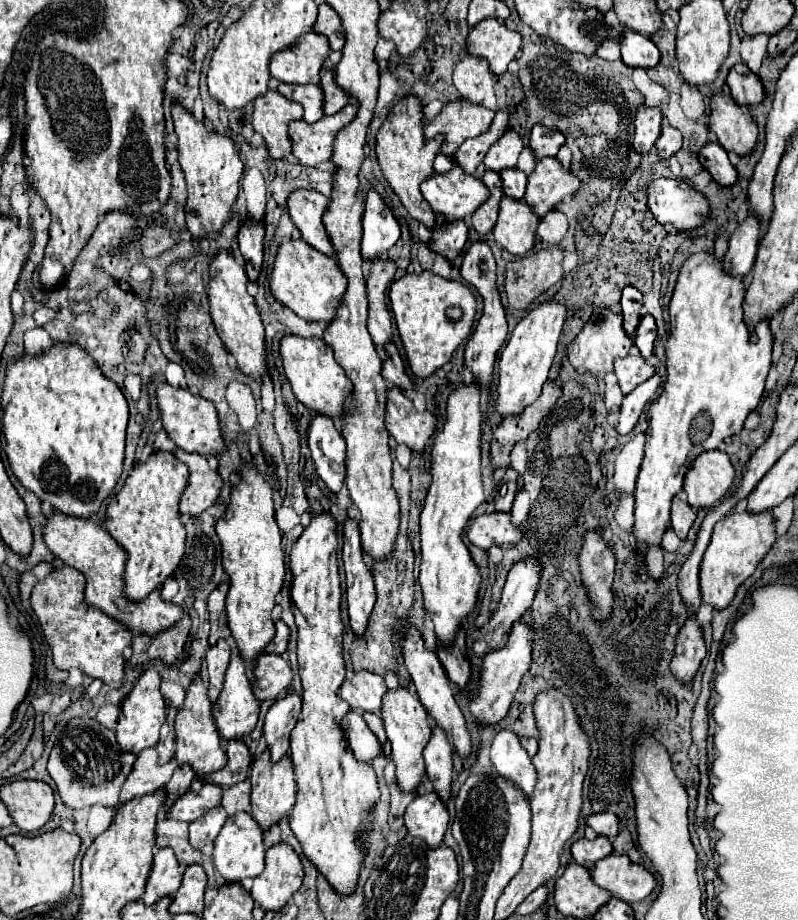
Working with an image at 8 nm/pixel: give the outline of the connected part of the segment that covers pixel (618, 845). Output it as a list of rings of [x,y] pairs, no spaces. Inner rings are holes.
[[[621,830],[621,834],[617,834],[617,838],[615,838],[615,842],[613,842],[613,848],[615,848],[617,854],[629,856],[633,862],[639,862],[639,860],[641,860],[641,854],[639,854],[639,850],[635,848],[633,836],[629,834],[629,830]]]

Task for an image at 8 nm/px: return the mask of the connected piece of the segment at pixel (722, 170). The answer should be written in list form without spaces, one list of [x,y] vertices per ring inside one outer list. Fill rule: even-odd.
[[[711,142],[705,150],[701,150],[701,164],[711,172],[713,180],[721,186],[733,186],[739,180],[739,174],[731,164],[725,148],[719,144]]]

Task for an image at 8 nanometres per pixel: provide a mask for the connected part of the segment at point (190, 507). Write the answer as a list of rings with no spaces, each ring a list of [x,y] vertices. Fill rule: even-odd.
[[[175,450],[175,456],[189,466],[189,486],[181,498],[179,510],[183,516],[199,516],[217,502],[223,480],[215,470],[209,468],[205,456],[183,450]]]

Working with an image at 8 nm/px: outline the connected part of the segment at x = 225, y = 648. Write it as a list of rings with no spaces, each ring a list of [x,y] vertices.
[[[221,640],[215,646],[207,648],[205,662],[207,662],[207,674],[209,674],[209,698],[211,698],[211,702],[215,702],[219,692],[221,692],[229,660],[231,660],[231,646],[227,644],[227,640]]]

